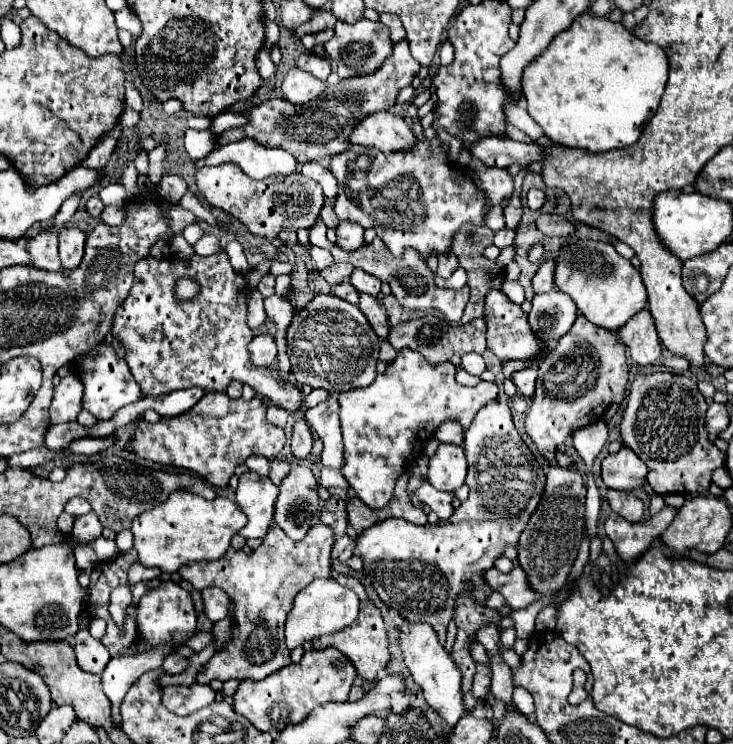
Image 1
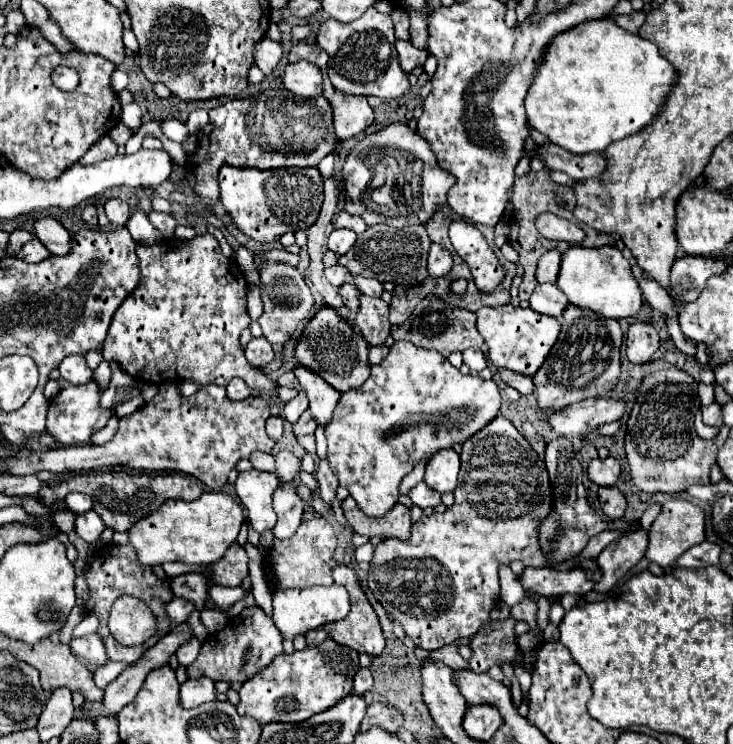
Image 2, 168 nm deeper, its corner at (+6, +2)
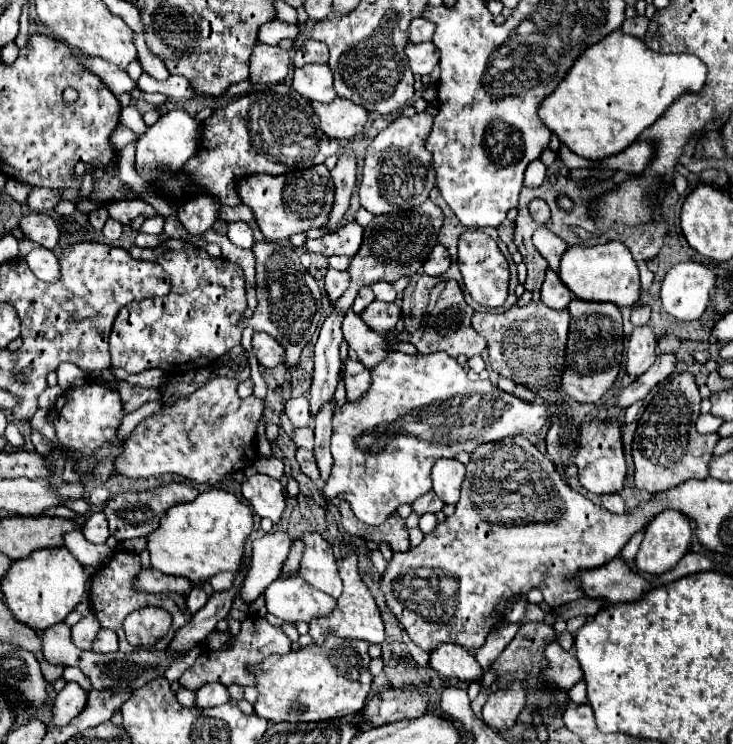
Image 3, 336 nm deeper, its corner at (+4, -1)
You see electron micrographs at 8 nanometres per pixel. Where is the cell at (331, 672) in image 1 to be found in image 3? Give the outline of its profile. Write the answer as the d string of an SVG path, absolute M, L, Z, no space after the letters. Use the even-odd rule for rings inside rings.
M329 635L325 643L311 643L287 655L271 655L255 667L259 697L255 713L271 723L327 721L361 713L371 691L369 643Z

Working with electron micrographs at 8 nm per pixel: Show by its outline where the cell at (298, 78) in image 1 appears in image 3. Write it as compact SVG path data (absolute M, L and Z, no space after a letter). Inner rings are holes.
M305 65L295 69L293 87L305 99L319 103L331 103L337 97L333 87L333 73L329 65Z

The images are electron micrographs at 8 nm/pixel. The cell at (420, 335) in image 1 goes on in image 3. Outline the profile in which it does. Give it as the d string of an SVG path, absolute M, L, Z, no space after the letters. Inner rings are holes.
M443 279L431 289L429 309L423 317L423 323L421 323L419 331L409 335L409 343L413 343L419 349L419 353L445 351L453 359L457 359L459 355L465 355L465 357L481 355L487 349L487 341L473 329L473 325L471 325L473 313L475 311L465 303L463 291L457 285L457 281Z

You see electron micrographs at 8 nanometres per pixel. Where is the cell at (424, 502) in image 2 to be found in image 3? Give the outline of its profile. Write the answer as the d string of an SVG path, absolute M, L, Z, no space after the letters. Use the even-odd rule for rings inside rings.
M429 491L429 493L421 495L417 501L413 501L411 509L417 515L425 515L425 513L439 513L443 509L443 505L445 503L435 495L435 491Z

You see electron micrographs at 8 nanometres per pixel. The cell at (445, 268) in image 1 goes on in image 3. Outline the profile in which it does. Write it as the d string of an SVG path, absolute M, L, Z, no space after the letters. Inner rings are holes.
M435 245L433 251L429 253L427 261L423 263L423 273L431 275L431 277L441 277L451 265L451 259L449 259L449 251L443 247L443 245Z

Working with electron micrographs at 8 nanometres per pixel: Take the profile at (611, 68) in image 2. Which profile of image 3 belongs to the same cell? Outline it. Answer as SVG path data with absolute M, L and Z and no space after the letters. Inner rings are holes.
M615 31L579 57L567 79L541 103L539 117L573 153L601 161L633 145L675 99L699 91L705 79L707 67L699 57L655 53L641 39Z

